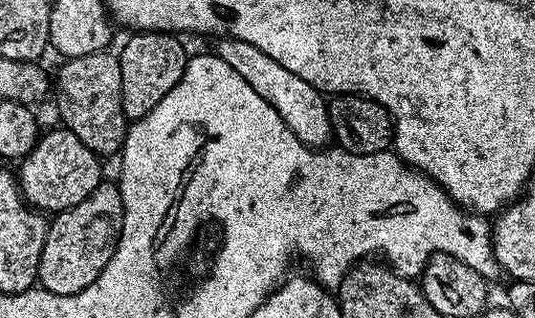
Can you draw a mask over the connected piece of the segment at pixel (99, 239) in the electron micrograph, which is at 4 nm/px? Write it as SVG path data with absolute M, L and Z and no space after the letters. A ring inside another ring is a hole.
M101 181L100 186L94 188L94 192L90 192L90 196L86 200L82 200L82 204L74 204L74 208L63 210L49 221L46 244L42 244L39 285L43 289L62 296L70 296L82 292L82 288L90 288L90 284L94 284L94 280L98 280L102 268L106 268L106 264L110 264L120 239L123 223L124 205L119 185L115 181Z

